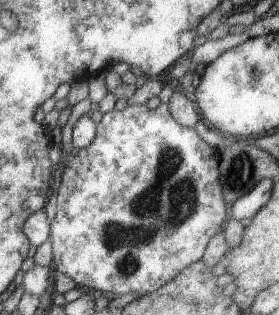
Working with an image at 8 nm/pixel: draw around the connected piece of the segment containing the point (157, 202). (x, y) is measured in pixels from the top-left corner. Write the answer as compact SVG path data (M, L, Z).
M161 103L155 109L148 109L145 105L129 105L123 110L113 109L103 115L96 125L96 135L85 148L75 151L65 164L61 186L57 192L57 213L50 225L50 239L52 242L53 266L55 271L70 276L76 286L82 290L99 290L99 292L113 292L113 294L151 294L164 284L172 281L184 268L200 261L204 257L208 242L213 236L223 232L225 222L230 217L229 204L224 199L219 172L220 156L210 144L207 144L193 127L179 124L170 113L167 103Z

